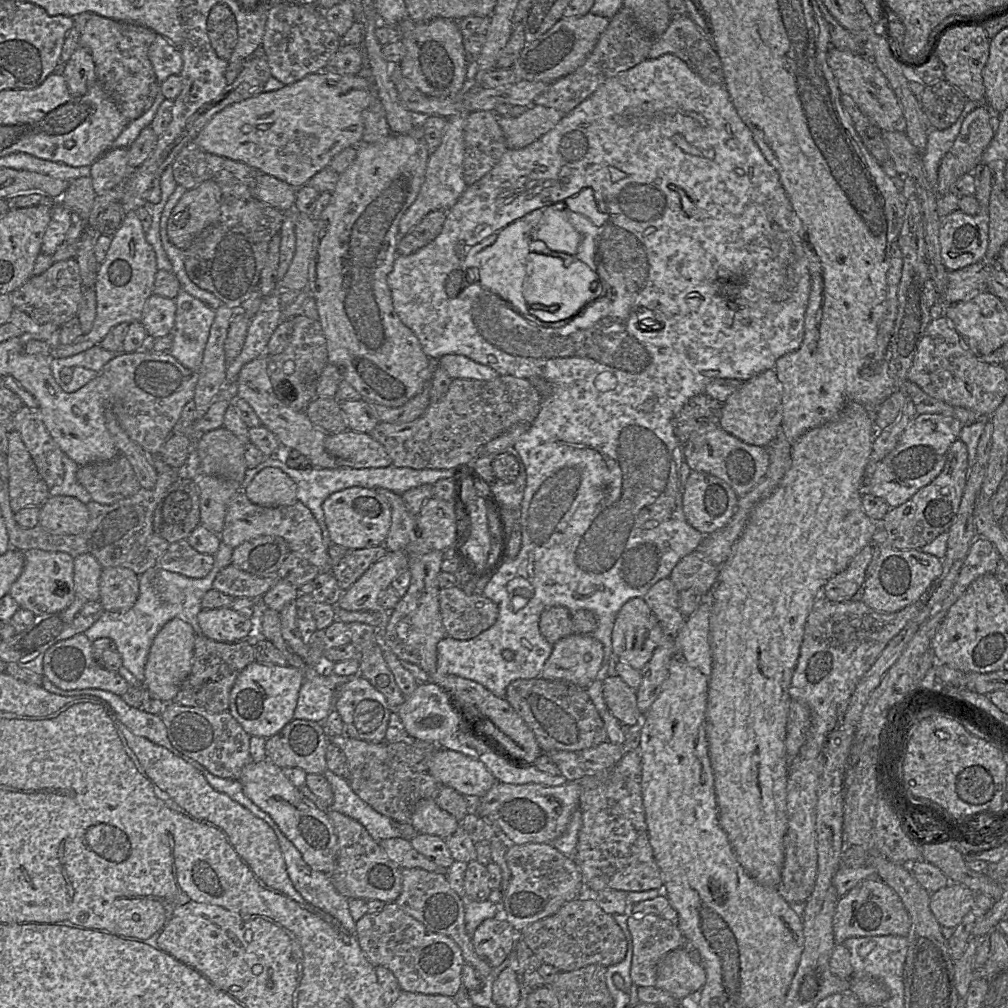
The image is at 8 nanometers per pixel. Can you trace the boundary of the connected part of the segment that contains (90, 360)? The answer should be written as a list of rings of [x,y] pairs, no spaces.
[[[95,345],[81,353],[65,358],[50,359],[50,368],[56,382],[62,384],[60,372],[65,367],[84,367],[101,373],[103,366],[112,360],[117,354]]]

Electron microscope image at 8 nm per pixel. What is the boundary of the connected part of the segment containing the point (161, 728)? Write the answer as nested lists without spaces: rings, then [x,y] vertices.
[[[44,676],[41,686],[51,693],[65,697],[99,697],[110,705],[119,721],[123,723],[133,734],[143,736],[155,744],[164,746],[178,757],[183,756],[183,753],[173,747],[170,742],[167,728],[161,715],[148,713],[141,708],[134,708],[128,705],[121,696],[106,690],[91,688],[63,690],[54,685]]]

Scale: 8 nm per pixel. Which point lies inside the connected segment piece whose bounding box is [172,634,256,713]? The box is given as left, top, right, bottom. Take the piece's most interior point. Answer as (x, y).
(216, 666)

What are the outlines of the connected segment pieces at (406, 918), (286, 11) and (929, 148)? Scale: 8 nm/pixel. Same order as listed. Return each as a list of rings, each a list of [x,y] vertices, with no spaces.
[[[386,903],[380,912],[367,912],[356,922],[356,937],[367,959],[374,966],[387,967],[397,978],[402,991],[453,997],[461,986],[465,963],[461,949],[450,937],[428,930],[421,922],[405,913],[398,904]]]
[[[279,2],[269,6],[261,42],[271,75],[284,85],[293,84],[305,76],[322,71],[339,49],[340,37],[325,19],[324,11],[312,2]]]
[[[984,90],[984,99],[983,100],[980,100],[980,101],[967,100],[966,101],[966,104],[964,106],[962,113],[960,114],[959,118],[952,126],[950,126],[949,128],[947,128],[945,130],[931,129],[928,132],[926,148],[925,148],[924,153],[921,155],[921,160],[922,160],[922,164],[923,164],[923,167],[925,170],[927,180],[934,189],[935,189],[935,186],[937,184],[937,179],[938,179],[938,168],[939,168],[939,165],[940,165],[940,162],[941,162],[943,156],[952,147],[957,135],[959,134],[959,131],[961,129],[964,119],[967,117],[967,115],[971,111],[973,111],[974,109],[976,109],[980,106],[987,106],[986,102],[985,102],[985,90]]]

